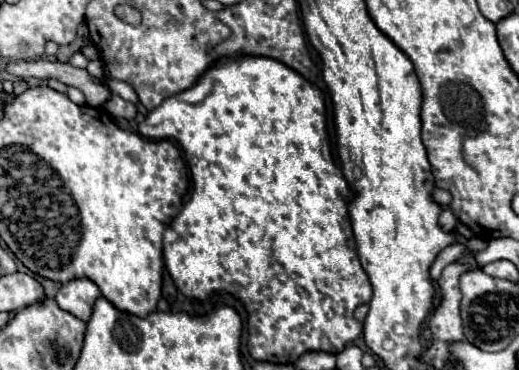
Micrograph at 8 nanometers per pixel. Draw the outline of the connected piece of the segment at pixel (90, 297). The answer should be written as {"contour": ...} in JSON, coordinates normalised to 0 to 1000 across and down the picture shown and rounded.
{"contour":[[[145,751],[114,778],[106,811],[121,838],[129,838],[168,870],[175,859],[179,816],[191,800],[195,800],[195,789],[183,762],[175,762],[171,751]]]}

